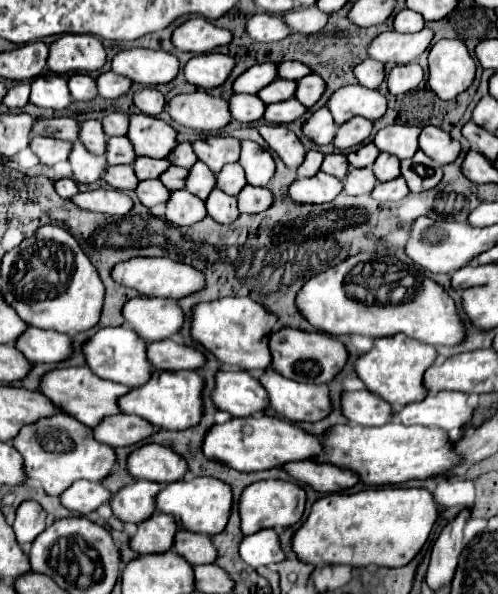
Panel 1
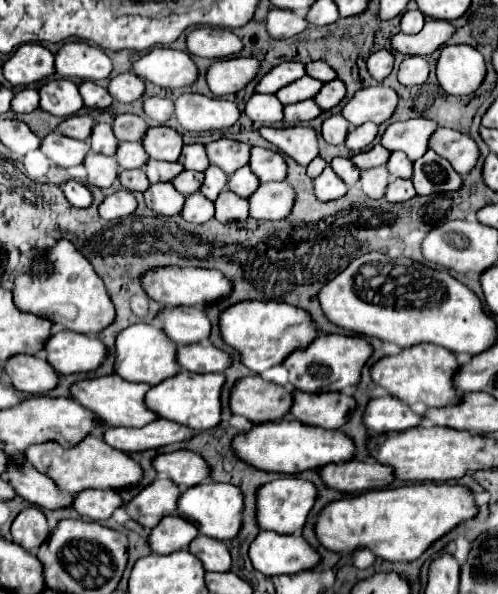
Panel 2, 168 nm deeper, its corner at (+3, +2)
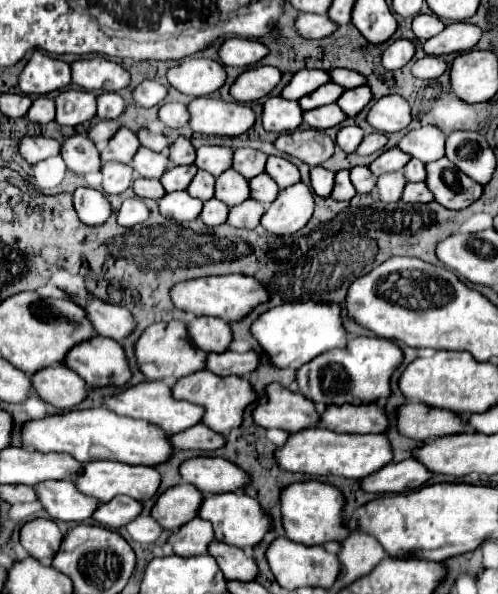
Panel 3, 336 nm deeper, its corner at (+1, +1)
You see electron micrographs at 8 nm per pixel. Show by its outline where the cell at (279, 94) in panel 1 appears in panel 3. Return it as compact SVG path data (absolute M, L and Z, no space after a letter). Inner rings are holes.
M335 83L321 85L321 89L315 89L313 93L301 97L299 105L301 105L303 111L309 111L309 109L315 109L315 107L321 107L321 105L335 103L341 93L343 93L343 87L339 87L339 85L335 85Z

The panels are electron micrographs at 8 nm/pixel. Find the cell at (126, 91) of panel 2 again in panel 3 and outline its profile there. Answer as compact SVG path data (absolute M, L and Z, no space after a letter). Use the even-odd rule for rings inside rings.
M143 81L133 89L133 101L141 107L153 107L167 95L167 89L157 81Z

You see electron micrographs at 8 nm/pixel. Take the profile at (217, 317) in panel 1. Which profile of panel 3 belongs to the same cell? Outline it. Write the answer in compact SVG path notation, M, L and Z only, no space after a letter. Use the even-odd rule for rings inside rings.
M285 303L273 307L259 315L251 325L251 335L261 345L263 353L269 357L273 367L291 367L299 369L317 355L345 347L345 329L341 327L341 309L339 305L329 303Z

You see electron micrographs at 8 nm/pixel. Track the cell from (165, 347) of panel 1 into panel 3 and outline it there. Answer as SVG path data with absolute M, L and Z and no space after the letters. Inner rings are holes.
M227 349L225 353L209 353L205 359L205 369L215 375L241 375L247 377L259 365L259 353L255 349L237 353Z

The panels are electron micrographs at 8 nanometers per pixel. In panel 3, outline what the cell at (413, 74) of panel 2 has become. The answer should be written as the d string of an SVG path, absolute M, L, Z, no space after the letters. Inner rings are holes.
M425 55L423 59L417 59L411 67L413 77L417 79L437 79L447 69L447 63L441 57Z

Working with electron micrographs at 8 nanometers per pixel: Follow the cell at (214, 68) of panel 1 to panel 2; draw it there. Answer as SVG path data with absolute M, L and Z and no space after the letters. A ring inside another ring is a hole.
M229 58L215 62L207 72L207 84L215 96L241 92L259 72L257 58Z

